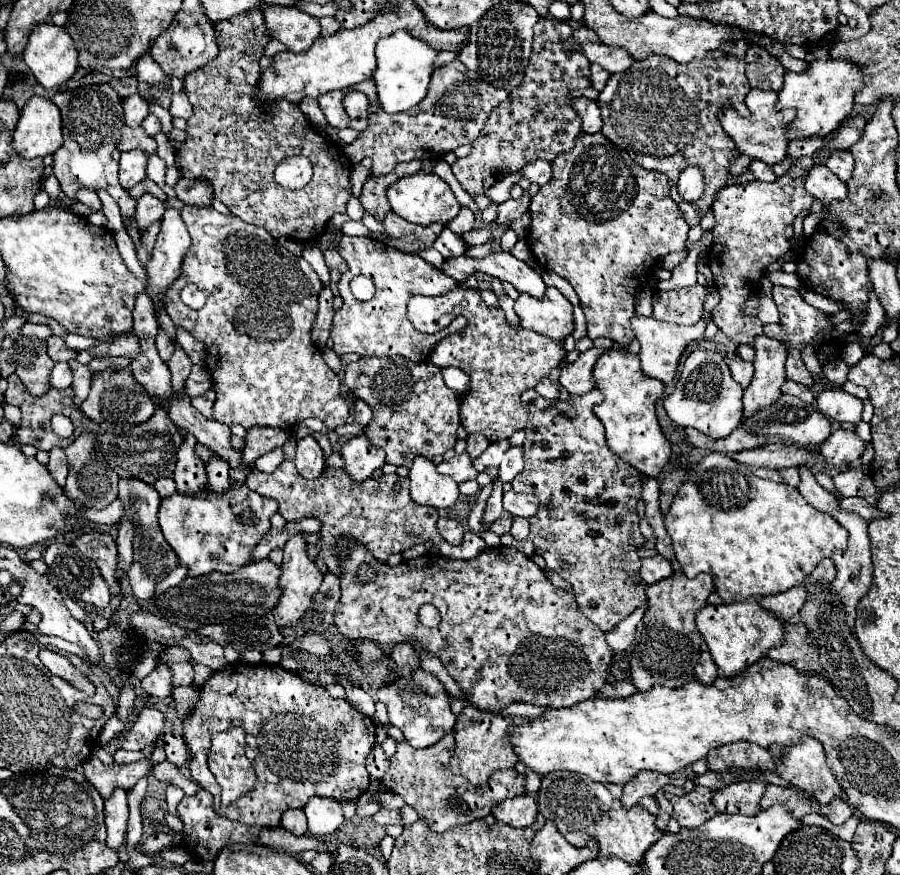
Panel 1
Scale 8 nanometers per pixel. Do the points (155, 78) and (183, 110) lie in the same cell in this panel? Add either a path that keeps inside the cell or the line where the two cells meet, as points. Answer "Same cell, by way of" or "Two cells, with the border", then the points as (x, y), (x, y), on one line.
Two cells, with the border (169, 109), (169, 106), (172, 102), (171, 77)

